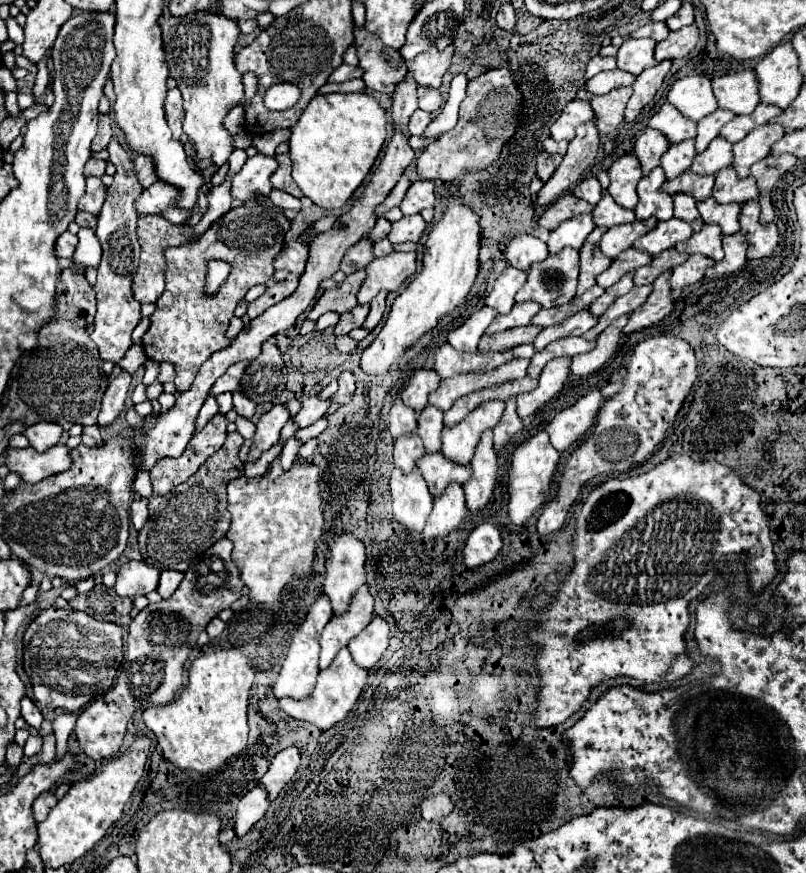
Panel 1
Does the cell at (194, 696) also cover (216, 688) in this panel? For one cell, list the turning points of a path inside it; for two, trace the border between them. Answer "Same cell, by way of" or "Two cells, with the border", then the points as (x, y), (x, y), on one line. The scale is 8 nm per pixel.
Same cell, by way of (195, 695)

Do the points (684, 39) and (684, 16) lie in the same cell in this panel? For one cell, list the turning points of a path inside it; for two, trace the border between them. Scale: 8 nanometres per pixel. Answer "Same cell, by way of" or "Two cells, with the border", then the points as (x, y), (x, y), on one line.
Two cells, with the border (670, 31), (678, 31), (683, 27), (694, 24)

